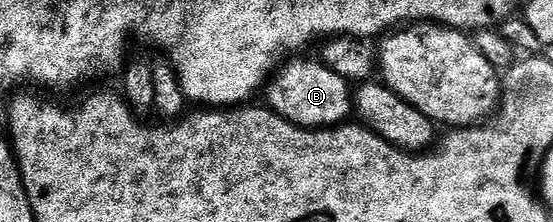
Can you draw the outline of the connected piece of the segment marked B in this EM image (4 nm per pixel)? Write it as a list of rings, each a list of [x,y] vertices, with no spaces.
[[[296,56],[285,61],[267,83],[267,109],[273,110],[290,124],[304,126],[307,130],[322,130],[326,126],[347,123],[348,113],[351,115],[354,110],[354,94],[350,89],[350,83],[323,62],[307,62],[300,57],[304,56]]]

